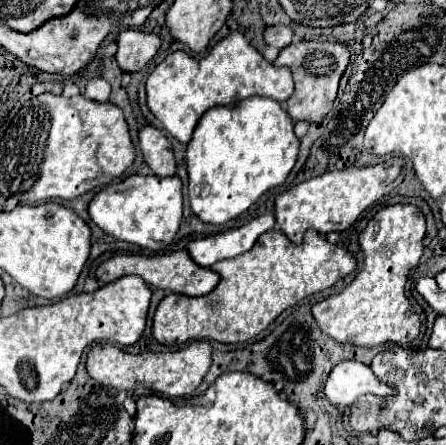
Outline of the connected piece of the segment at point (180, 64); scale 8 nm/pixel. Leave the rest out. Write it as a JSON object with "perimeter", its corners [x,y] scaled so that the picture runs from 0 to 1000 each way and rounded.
{"perimeter":[[[522,72],[513,81],[504,81],[500,90],[491,90],[473,117],[455,130],[433,130],[406,112],[379,121],[330,175],[325,189],[330,202],[330,238],[343,252],[343,261],[365,279],[365,288],[397,315],[428,315],[433,288],[442,279],[442,270],[460,256],[460,247],[478,243],[478,238],[504,238],[504,234],[527,234],[536,225],[549,225],[558,216],[599,216],[612,220],[621,229],[639,229],[652,211],[657,211],[657,166],[643,157],[643,148],[635,153],[617,153],[608,139],[599,139],[554,90],[545,76]]]}

